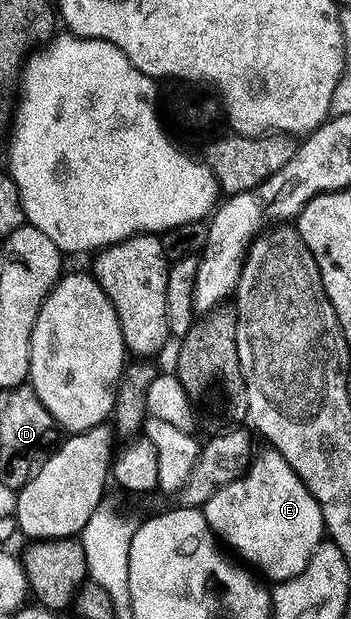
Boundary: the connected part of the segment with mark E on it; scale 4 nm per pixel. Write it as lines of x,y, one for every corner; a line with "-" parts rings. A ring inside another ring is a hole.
266,451
260,456
258,453
252,459
250,467
243,476
216,488
214,494
202,506
201,511
205,522
211,527
211,531
224,545
227,543
236,552
234,555
240,561
248,560
248,562
243,562
250,565
256,573
259,571
260,577
268,576
268,578
263,577
268,581
282,582
289,578
297,578
297,574
301,574
301,570
305,570
305,566
309,566
317,546
324,543
325,529
321,506
317,502
317,498
313,498
313,494
305,486
305,482
289,466
289,462
285,462
285,458
281,458
279,452

